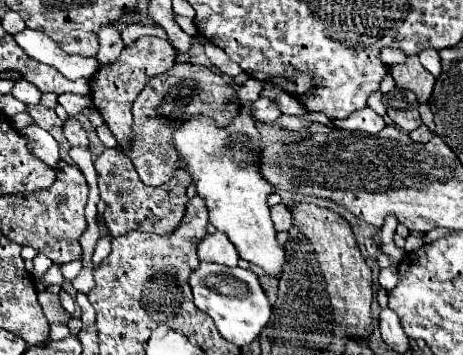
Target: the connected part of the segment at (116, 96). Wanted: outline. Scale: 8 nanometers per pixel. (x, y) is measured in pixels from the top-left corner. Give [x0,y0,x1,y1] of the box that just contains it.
[90,36,176,148]

